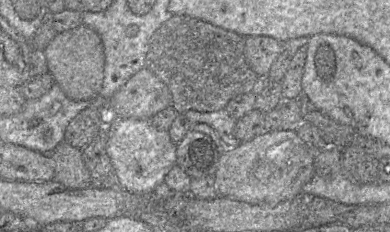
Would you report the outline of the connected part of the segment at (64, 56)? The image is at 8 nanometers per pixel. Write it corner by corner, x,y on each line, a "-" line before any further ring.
80,25
58,33
44,53
49,73
69,99
93,101
99,97
104,79
105,54
102,40
94,30

